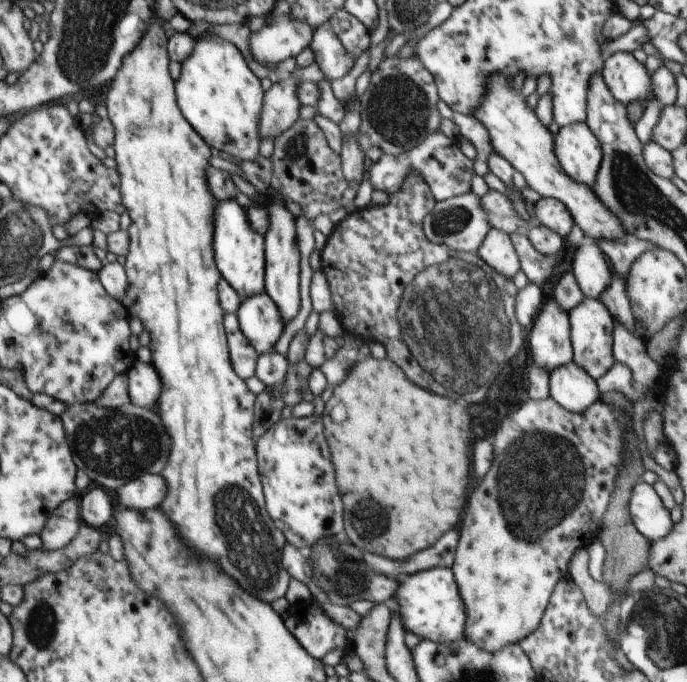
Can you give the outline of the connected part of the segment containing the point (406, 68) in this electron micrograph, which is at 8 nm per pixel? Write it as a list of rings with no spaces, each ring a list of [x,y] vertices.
[[[394,56],[384,58],[378,68],[372,73],[370,86],[360,98],[361,124],[357,136],[359,145],[362,147],[365,156],[368,156],[375,163],[383,154],[398,156],[403,152],[412,150],[414,146],[424,142],[430,134],[440,131],[442,117],[438,111],[439,100],[437,82],[434,76],[423,66],[417,57],[400,58]]]

